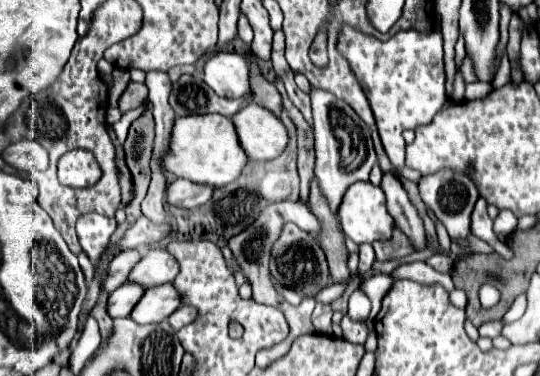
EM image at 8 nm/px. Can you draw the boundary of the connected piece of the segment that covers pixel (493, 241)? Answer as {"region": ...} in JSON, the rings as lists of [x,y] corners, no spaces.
{"region":[[[478,198],[476,206],[474,206],[470,232],[472,232],[476,238],[488,242],[503,258],[507,260],[513,258],[512,251],[496,238],[496,234],[494,234],[494,230],[492,230],[492,218],[486,214],[486,200],[484,200],[484,198]]]}

